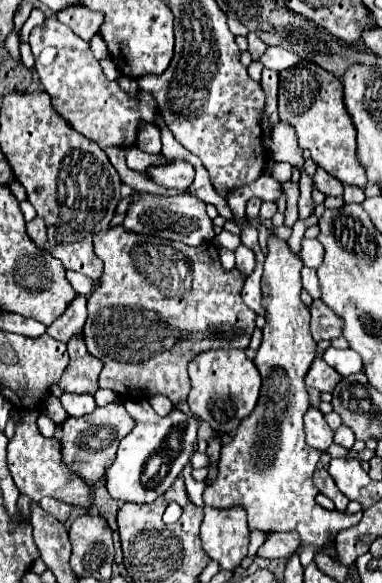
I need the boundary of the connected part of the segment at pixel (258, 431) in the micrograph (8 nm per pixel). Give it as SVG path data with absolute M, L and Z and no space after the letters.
M268 238L268 256L264 264L264 276L262 276L262 308L266 310L266 326L264 326L264 338L262 344L254 356L254 364L262 376L262 390L258 404L254 412L240 422L236 428L236 434L230 444L222 446L220 454L220 472L218 480L204 490L204 504L220 508L220 492L222 500L228 500L230 504L242 504L248 512L248 528L260 530L260 532L272 532L272 530L294 530L300 534L300 562L302 566L308 566L314 560L314 554L328 542L330 532L340 532L344 528L350 528L362 520L362 512L356 514L342 514L342 512L330 512L316 504L318 488L312 484L312 472L316 470L316 464L324 452L310 448L304 440L304 422L302 416L308 408L308 392L304 386L304 376L310 368L310 364L316 358L316 342L310 336L310 312L306 304L300 300L300 268L302 260L292 254L284 240L280 238Z

